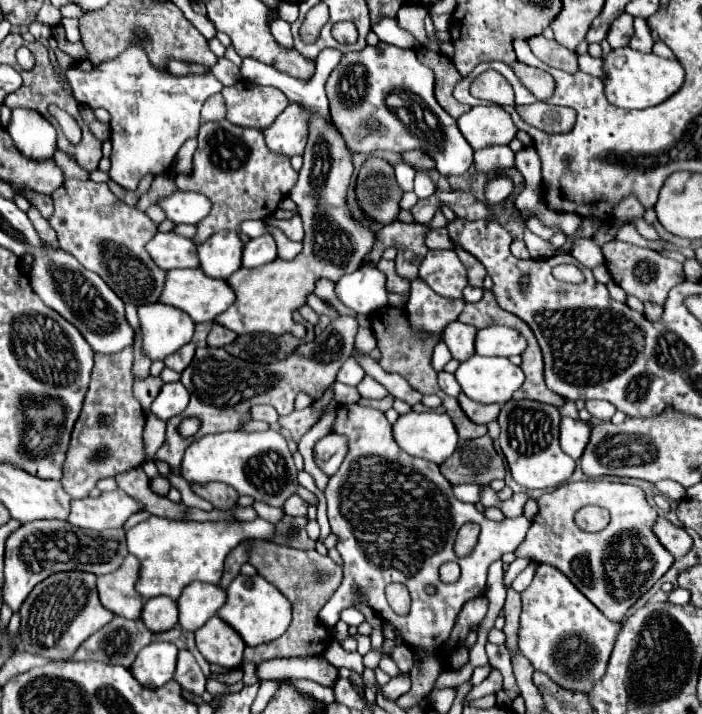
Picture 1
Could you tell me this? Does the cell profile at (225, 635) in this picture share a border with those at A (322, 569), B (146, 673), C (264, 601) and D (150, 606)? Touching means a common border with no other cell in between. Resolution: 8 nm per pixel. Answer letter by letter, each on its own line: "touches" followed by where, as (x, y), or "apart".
A: touches (242, 655)
B: apart
C: touches (233, 628)
D: apart

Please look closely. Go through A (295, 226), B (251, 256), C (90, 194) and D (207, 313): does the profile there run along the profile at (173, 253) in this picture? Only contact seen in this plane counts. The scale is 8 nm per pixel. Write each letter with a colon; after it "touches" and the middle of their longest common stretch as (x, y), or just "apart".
A: apart
B: apart
C: touches (150, 254)
D: touches (183, 268)

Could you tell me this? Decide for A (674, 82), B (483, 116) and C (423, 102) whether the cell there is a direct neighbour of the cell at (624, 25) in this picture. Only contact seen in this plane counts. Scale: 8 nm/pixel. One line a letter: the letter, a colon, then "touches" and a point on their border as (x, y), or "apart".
A: touches (620, 47)
B: apart
C: apart

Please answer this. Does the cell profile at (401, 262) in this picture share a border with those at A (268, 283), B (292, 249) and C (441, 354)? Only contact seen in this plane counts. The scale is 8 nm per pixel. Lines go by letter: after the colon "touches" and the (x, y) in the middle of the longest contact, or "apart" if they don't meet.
A: touches (373, 246)
B: apart
C: apart

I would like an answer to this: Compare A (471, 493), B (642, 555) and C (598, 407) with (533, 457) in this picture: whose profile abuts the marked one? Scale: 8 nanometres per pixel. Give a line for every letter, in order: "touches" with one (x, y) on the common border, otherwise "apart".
A: apart
B: touches (556, 486)
C: apart

